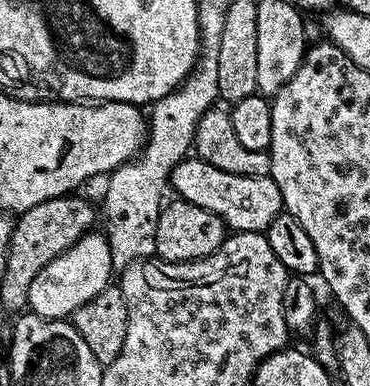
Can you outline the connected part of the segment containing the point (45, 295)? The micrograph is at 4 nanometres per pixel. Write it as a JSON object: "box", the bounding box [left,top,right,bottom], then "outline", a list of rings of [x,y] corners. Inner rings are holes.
{"box":[27,229,113,319],"outline":[[[92,229],[36,273],[28,288],[27,308],[45,319],[69,318],[76,309],[98,296],[102,289],[111,284],[113,268],[110,240],[103,232]]]}

